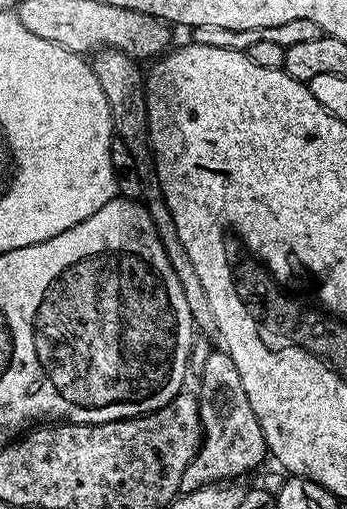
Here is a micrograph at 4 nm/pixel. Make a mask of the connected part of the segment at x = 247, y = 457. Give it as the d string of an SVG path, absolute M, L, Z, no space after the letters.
M248 402L242 403L205 403L201 408L203 442L201 450L198 451L196 458L183 473L182 488L186 492L197 491L201 487L216 484L218 481L229 481L233 475L241 475L244 471L249 471L258 465L263 457L267 455L265 435L261 431L261 422L253 414L253 408Z

